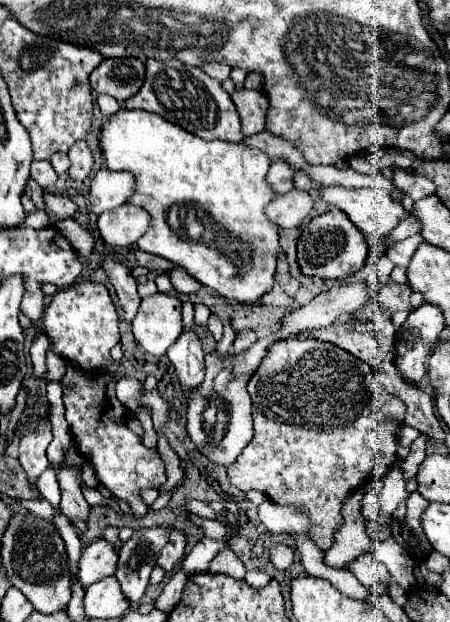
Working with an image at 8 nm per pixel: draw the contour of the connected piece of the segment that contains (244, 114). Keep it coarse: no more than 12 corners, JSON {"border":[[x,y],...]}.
{"border":[[259,90],[231,94],[245,136],[265,130],[267,96]]}

